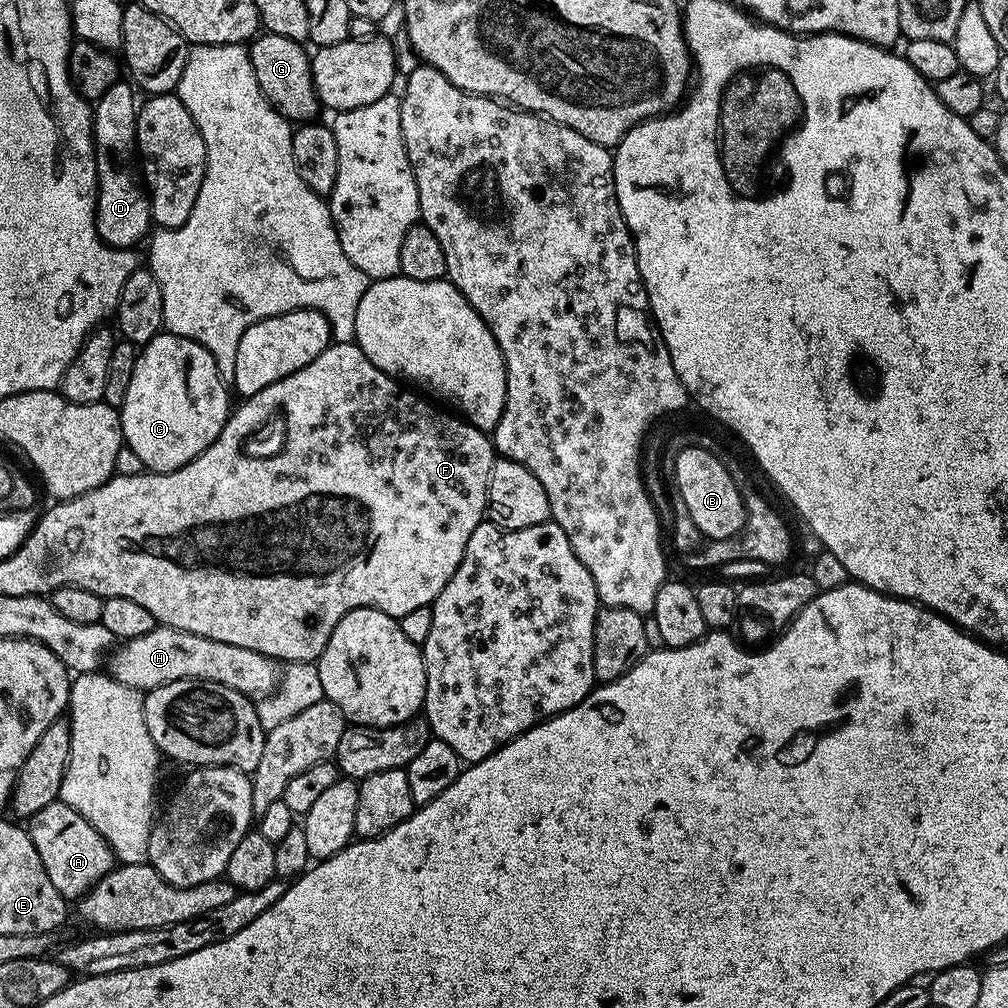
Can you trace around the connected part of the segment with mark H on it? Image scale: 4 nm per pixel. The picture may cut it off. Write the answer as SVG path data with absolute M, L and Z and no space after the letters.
M163 626L150 630L150 634L142 634L133 640L123 641L107 657L106 668L118 682L137 690L151 690L179 680L205 680L206 682L218 682L222 686L230 686L230 690L238 690L238 694L249 698L263 698L277 691L282 675L277 661L258 654L254 650L246 650L246 646L230 646L230 642L214 642L214 638L202 638L186 630Z

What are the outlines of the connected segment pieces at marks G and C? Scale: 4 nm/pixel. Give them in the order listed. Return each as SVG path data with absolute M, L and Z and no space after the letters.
M273 32L257 35L247 45L248 57L254 66L254 74L258 78L258 86L272 107L284 115L289 122L312 122L322 112L322 105L312 77L310 52L299 40L282 38Z
M167 330L161 331L159 336L137 351L134 378L130 378L124 405L118 409L120 431L127 451L129 448L149 472L173 472L186 466L216 441L222 426L228 421L230 403L224 388L227 388L225 381L220 379L220 371L210 350L190 338L175 336Z

